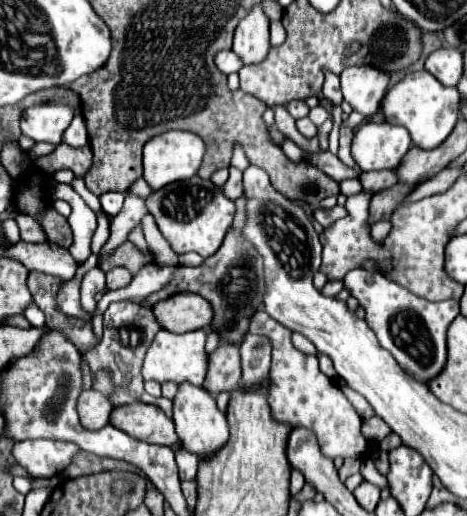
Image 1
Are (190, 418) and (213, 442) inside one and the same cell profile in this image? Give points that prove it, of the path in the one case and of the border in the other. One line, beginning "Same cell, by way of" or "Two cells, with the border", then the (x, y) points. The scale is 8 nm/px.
Same cell, by way of (205, 429)

